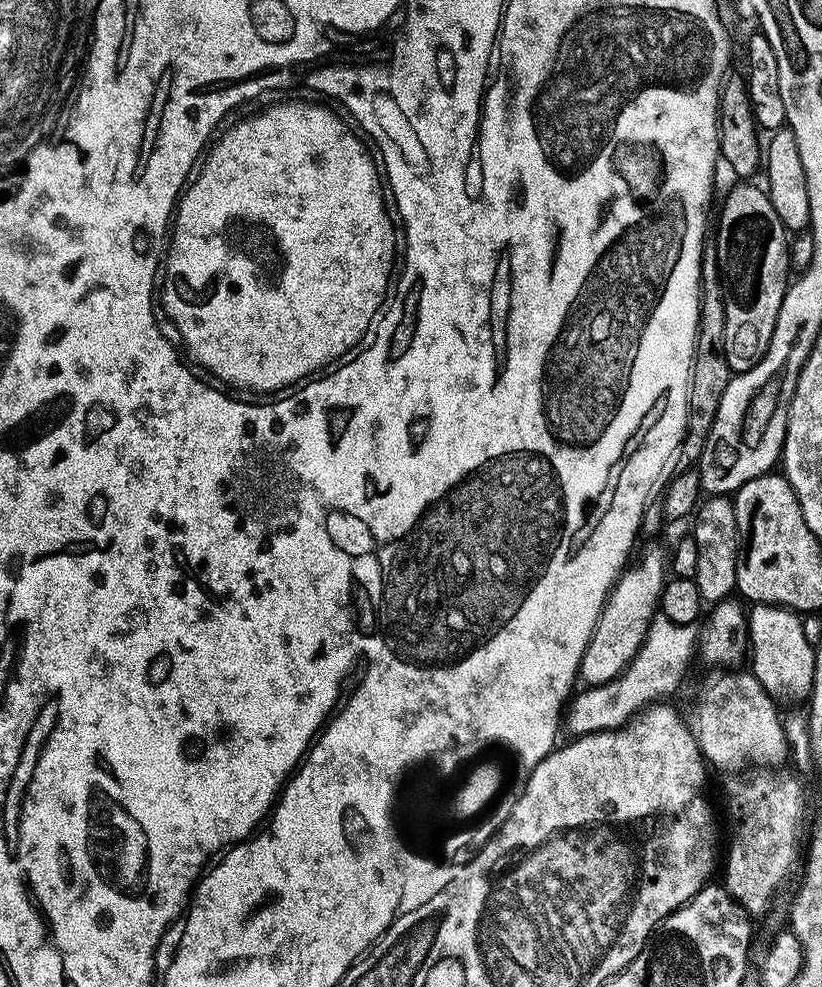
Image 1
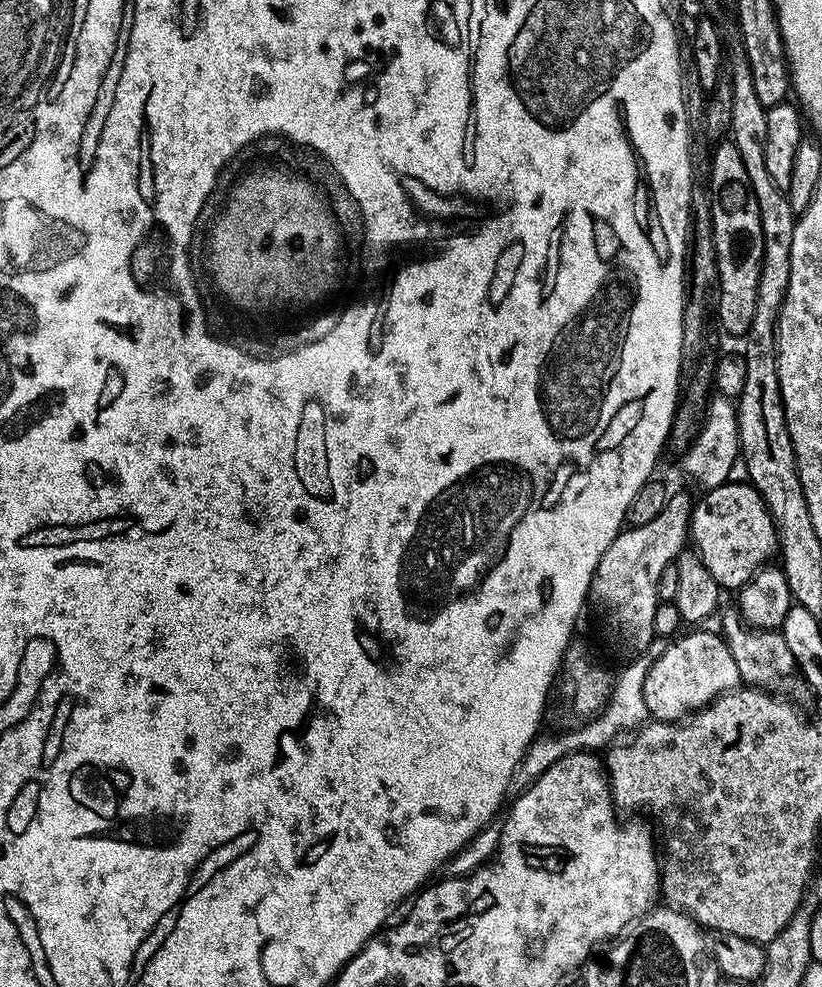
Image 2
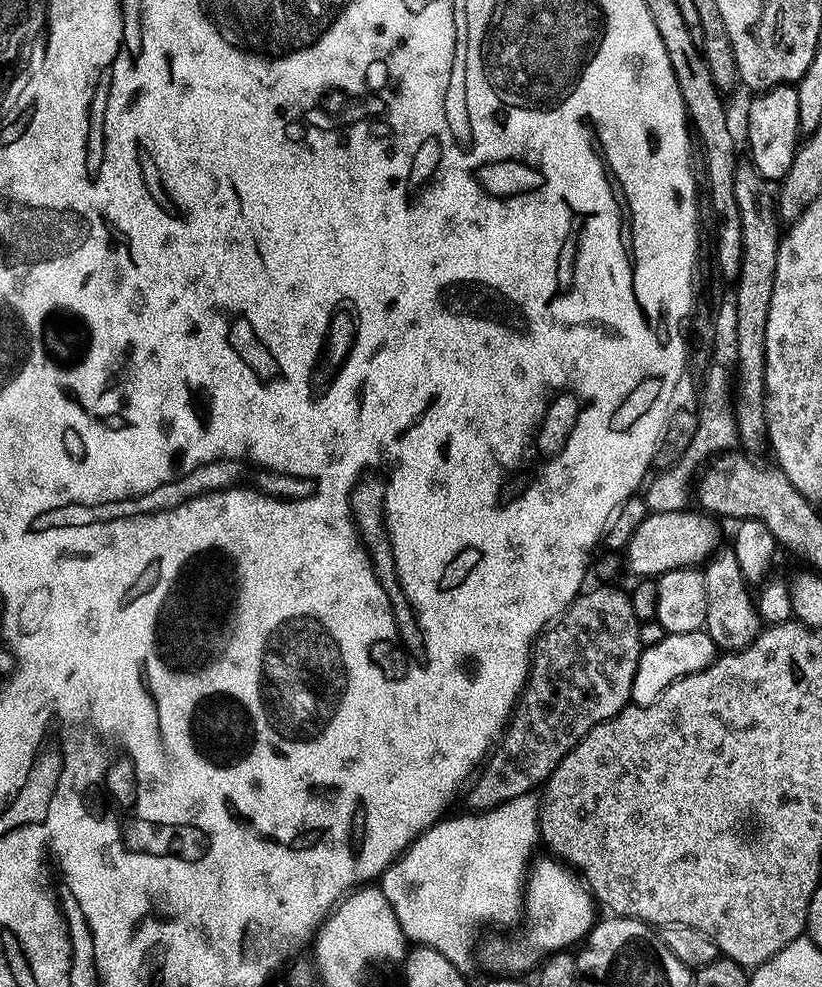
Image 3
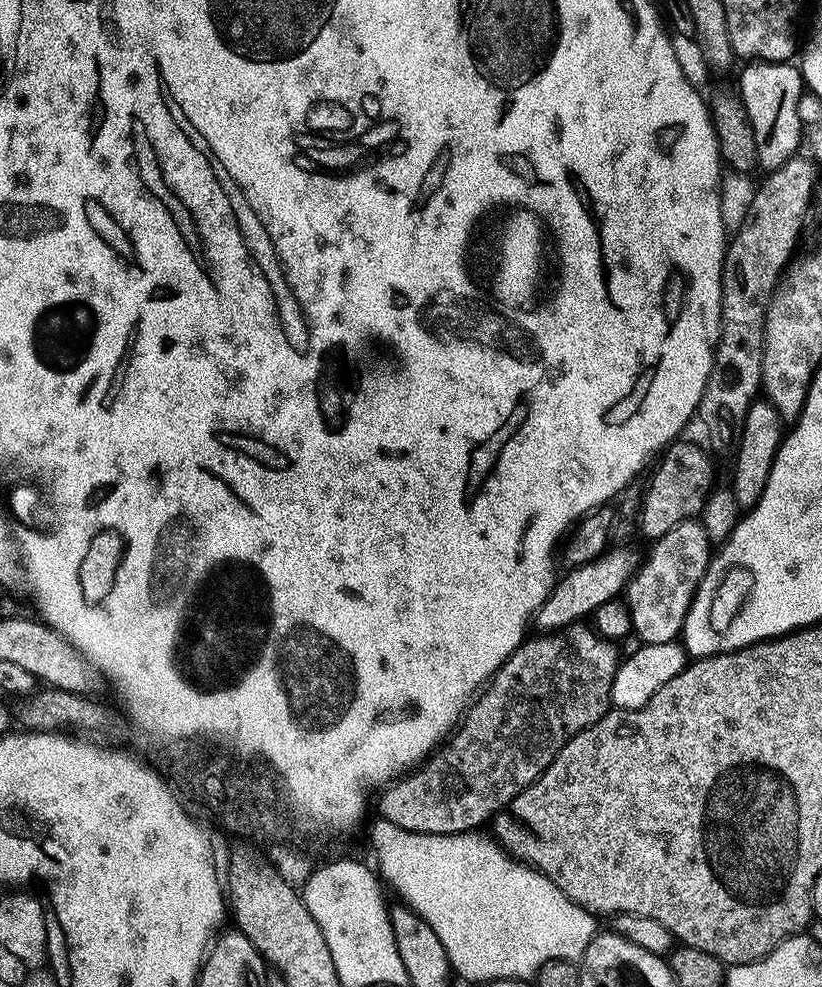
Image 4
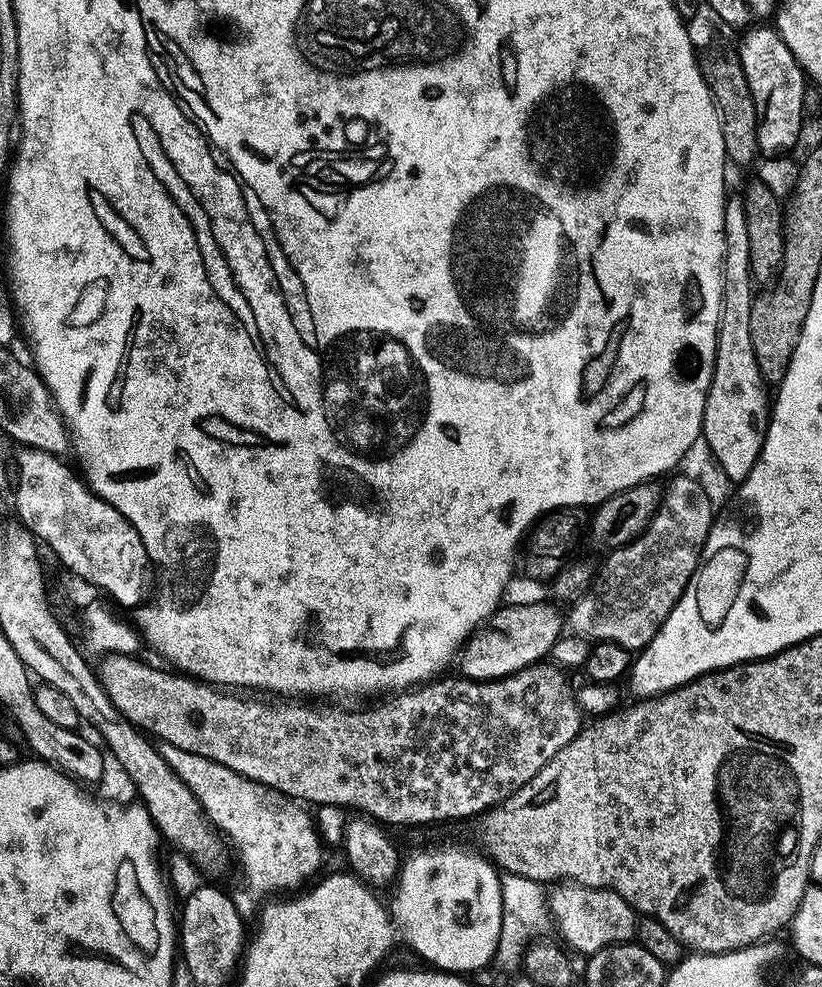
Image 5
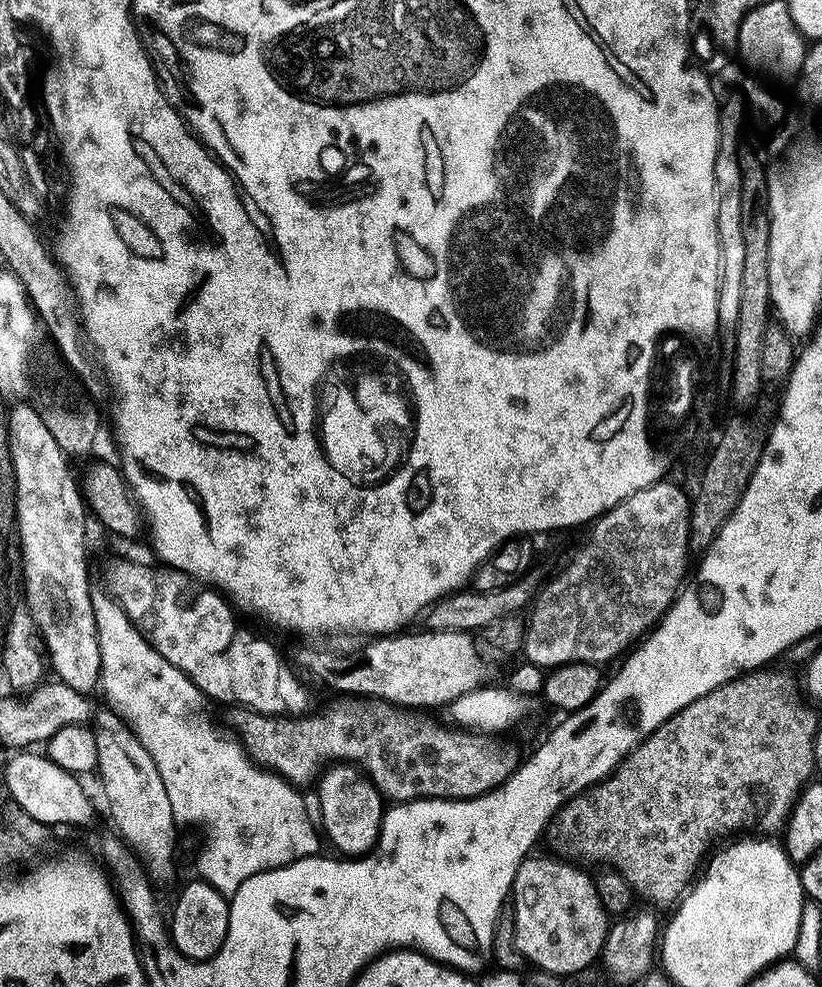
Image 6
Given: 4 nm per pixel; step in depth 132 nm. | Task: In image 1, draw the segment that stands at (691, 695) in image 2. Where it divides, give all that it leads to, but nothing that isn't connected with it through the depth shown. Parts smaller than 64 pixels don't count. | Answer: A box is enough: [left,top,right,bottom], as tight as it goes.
[690,670,789,768]

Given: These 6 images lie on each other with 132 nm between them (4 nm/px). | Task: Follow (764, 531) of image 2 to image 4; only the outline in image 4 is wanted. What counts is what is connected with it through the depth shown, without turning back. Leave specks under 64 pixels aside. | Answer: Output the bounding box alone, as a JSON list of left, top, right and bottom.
[535,546,638,633]

